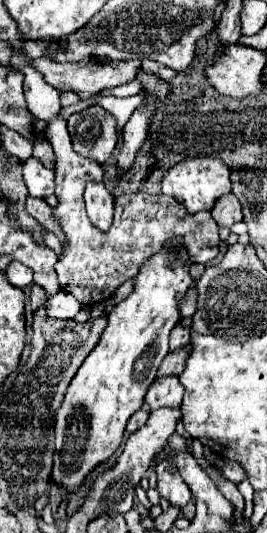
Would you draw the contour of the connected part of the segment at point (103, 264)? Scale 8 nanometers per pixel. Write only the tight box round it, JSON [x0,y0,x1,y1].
[23,64,219,306]

